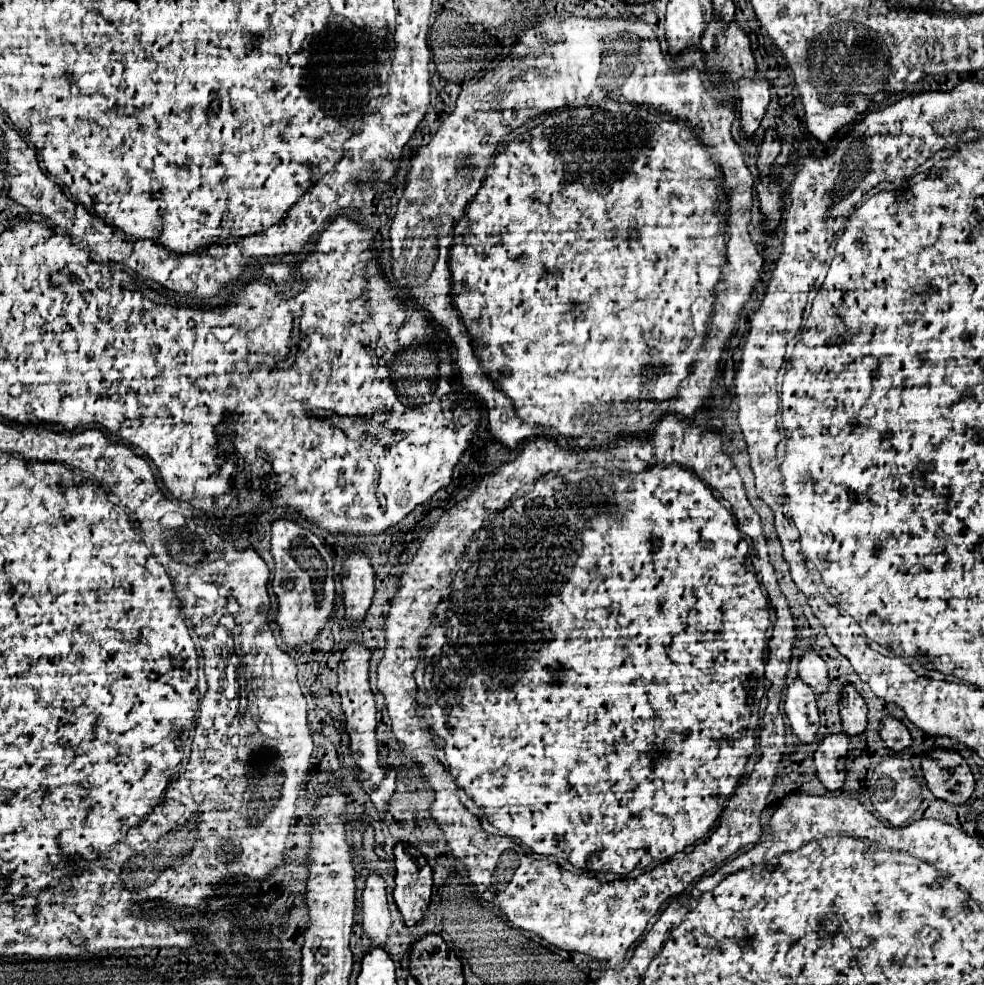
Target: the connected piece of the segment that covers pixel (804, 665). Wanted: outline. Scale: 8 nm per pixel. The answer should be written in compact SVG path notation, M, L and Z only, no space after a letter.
M805 653L799 659L799 679L815 691L815 695L823 695L829 691L829 675L827 675L827 665L817 653Z

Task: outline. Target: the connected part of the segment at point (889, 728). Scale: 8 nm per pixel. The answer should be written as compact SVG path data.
M885 717L881 721L881 739L885 741L885 747L891 751L903 751L911 745L911 735L907 727L895 719L895 717Z

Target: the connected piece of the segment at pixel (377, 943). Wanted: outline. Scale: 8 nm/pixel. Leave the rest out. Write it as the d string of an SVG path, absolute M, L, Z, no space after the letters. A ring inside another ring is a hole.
M371 873L367 879L367 887L363 891L363 931L371 939L371 947L385 947L391 917L387 909L385 897L385 881L379 873Z

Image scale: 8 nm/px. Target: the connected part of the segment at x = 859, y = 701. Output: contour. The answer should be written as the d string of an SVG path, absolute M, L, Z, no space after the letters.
M845 685L839 699L839 715L843 723L843 731L853 737L867 729L867 705L863 697L855 691L853 685Z

